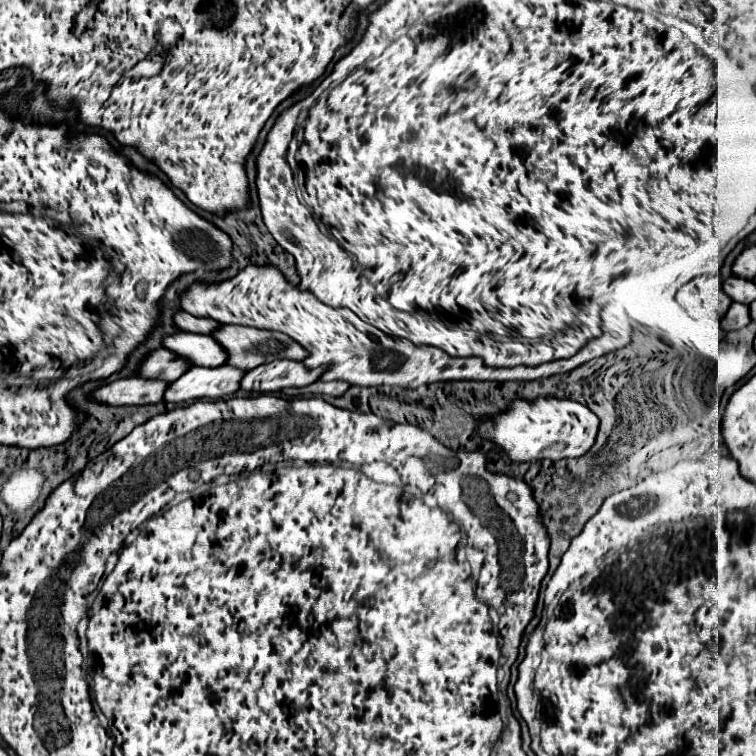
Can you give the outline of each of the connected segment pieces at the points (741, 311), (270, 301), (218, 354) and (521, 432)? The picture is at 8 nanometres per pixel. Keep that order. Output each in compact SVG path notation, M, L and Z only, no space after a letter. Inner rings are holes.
M731 303L725 319L723 319L723 329L725 331L733 331L733 329L741 329L751 321L749 317L749 307L741 305L741 303Z
M267 263L267 265L247 265L235 277L219 281L219 283L199 283L195 281L187 291L179 295L179 307L195 317L207 317L221 325L247 325L265 331L279 331L299 343L309 355L301 361L307 369L325 367L321 375L323 381L349 381L349 385L401 385L401 387L419 387L435 381L459 381L459 379L475 379L475 381L533 381L557 373L571 371L581 363L587 363L595 357L601 357L609 351L621 349L631 341L631 323L627 313L609 303L601 309L601 333L609 339L593 339L587 341L581 351L571 359L549 361L537 367L517 365L495 369L481 363L479 357L449 357L445 351L431 345L411 345L405 339L389 337L381 333L377 327L365 323L349 309L333 309L323 305L313 297L313 293L291 285L283 273Z
M173 333L163 337L161 345L171 353L193 361L193 365L201 367L217 367L225 363L225 351L209 337L209 335L195 335L195 333Z
M537 397L537 401L511 401L509 409L505 413L499 413L497 417L489 417L489 419L481 417L481 425L477 425L477 431L481 433L481 437L485 437L485 441L493 441L509 463L533 463L541 459L559 461L567 457L581 457L595 443L597 427L599 427L599 417L587 405L567 397L563 399Z

